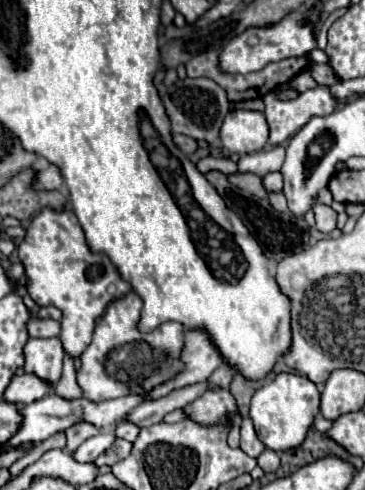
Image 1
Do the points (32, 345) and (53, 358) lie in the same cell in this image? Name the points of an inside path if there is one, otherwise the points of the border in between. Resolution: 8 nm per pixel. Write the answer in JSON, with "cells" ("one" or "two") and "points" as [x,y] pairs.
{"cells":"one","points":[[47,347],[56,355]]}

